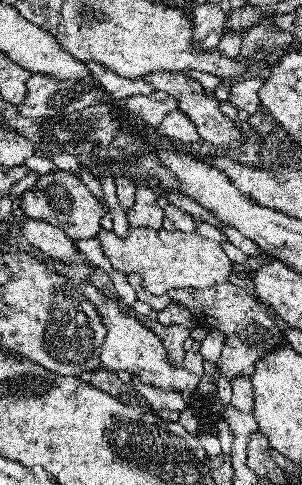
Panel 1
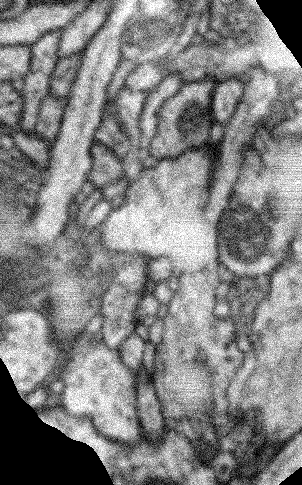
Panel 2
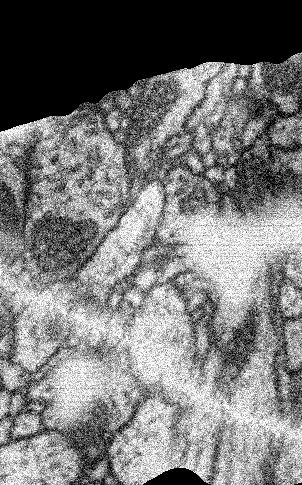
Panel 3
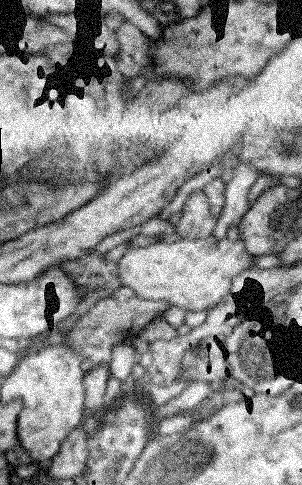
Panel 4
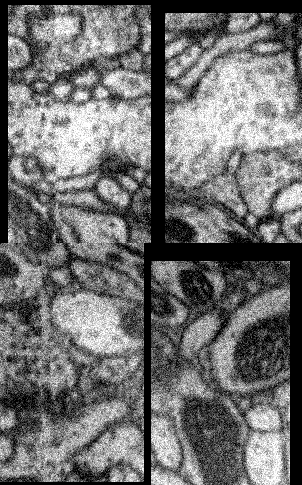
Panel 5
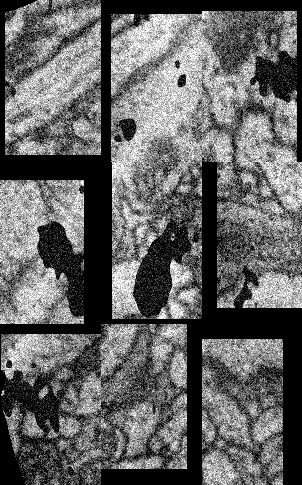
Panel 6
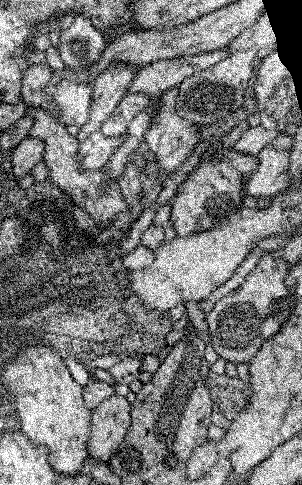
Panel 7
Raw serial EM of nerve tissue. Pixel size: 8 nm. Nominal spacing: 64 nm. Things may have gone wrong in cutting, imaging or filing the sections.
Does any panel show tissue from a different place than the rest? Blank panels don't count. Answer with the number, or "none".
5

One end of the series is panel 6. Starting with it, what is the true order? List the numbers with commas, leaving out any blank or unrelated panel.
6, 7, 2, 4, 1, 3

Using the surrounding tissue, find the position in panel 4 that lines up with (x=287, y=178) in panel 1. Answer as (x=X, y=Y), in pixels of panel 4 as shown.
(x=55, y=184)

